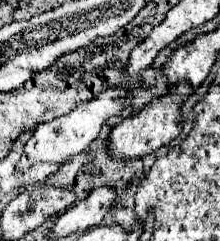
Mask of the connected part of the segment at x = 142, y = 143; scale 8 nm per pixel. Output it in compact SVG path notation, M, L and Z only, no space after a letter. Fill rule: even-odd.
M179 81L175 87L169 87L169 93L143 105L133 117L127 117L119 125L113 127L107 153L117 159L131 159L131 157L143 157L143 155L155 153L159 147L169 145L181 133L181 125L179 125L181 109L193 93L195 89L187 81Z

